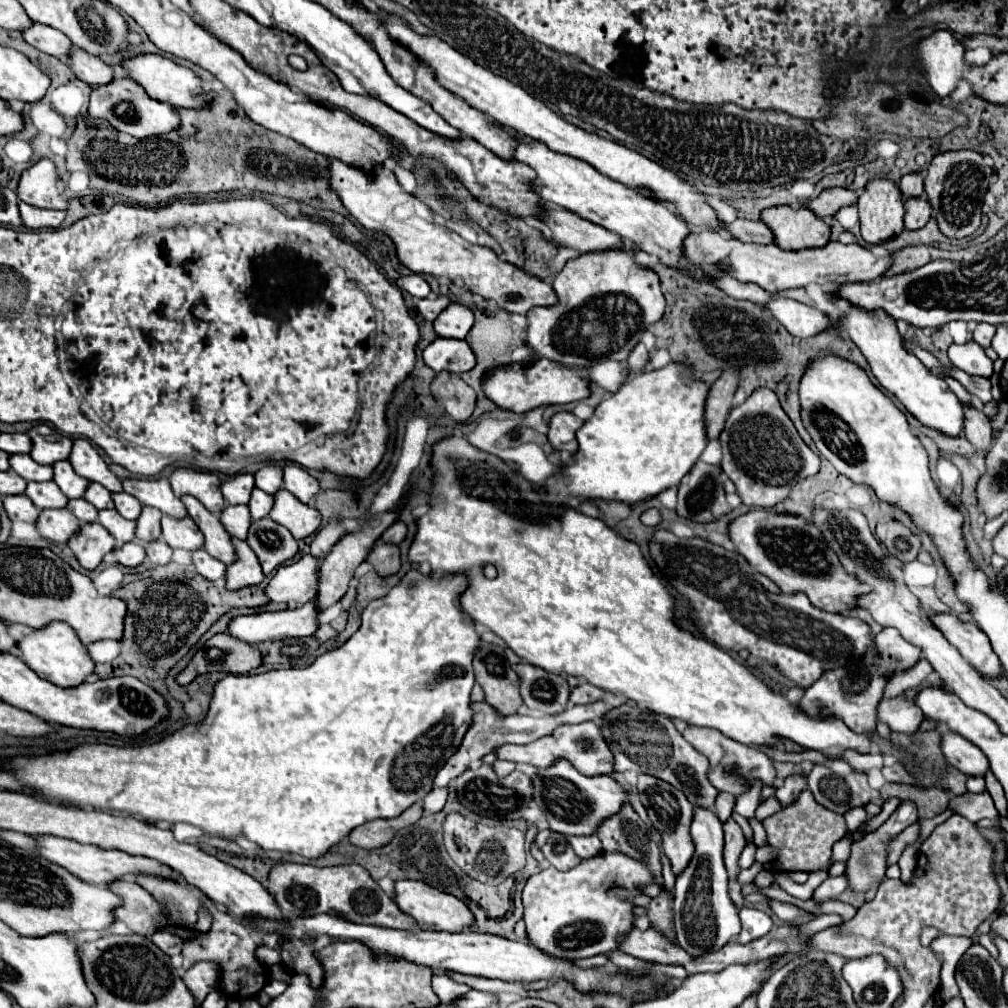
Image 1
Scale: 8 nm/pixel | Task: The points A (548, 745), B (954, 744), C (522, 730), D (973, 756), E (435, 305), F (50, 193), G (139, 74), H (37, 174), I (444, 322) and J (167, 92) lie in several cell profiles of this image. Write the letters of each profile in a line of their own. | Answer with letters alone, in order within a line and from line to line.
A
B D
C
E
F H
G J
I

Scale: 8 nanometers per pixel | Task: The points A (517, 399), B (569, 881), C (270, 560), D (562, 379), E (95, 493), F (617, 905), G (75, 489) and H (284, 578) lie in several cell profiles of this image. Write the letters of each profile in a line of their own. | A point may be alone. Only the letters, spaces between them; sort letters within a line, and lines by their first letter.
A D
B F
C
E
G
H

